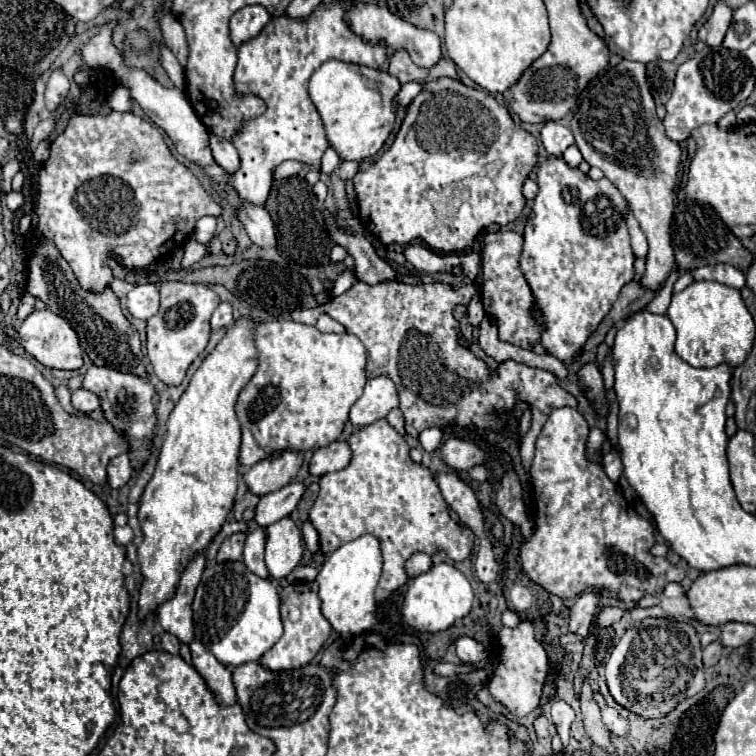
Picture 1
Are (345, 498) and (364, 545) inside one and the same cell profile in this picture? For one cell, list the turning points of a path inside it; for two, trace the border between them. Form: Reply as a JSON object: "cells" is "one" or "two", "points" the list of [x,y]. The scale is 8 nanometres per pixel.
{"cells":"two","points":[[323,564],[338,547],[353,541],[364,533],[371,533],[378,537],[383,555],[383,569],[375,590],[375,600],[378,602]]}

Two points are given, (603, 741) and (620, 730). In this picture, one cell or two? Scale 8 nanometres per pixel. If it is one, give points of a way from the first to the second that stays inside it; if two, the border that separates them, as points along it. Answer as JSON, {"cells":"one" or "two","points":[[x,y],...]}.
{"cells":"two","points":[[595,693],[593,698],[596,698],[597,706],[600,706],[601,709],[602,721],[611,734]]}

